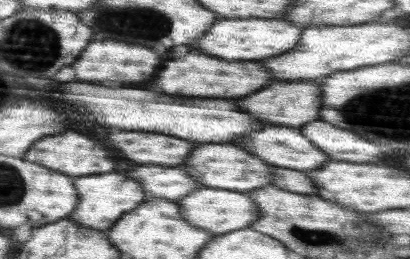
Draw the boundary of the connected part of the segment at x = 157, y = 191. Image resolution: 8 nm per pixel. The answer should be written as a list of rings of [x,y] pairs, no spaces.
[[[141,166],[131,172],[145,184],[145,190],[153,196],[181,200],[193,194],[199,182],[183,168],[169,168],[169,166]]]

